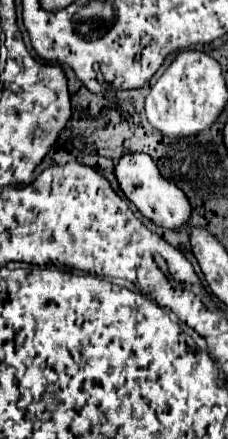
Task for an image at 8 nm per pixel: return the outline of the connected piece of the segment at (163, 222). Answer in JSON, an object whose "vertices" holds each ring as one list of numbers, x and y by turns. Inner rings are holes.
{"vertices":[[148,154,122,156,116,166,116,178,118,178,120,188,126,194,126,198,138,208,138,212,142,216,152,220,156,226,162,226,168,230,178,230,190,222,192,206,190,206,186,194,176,184,172,184,170,180,166,180,160,174,160,170,156,168,154,160]]}

